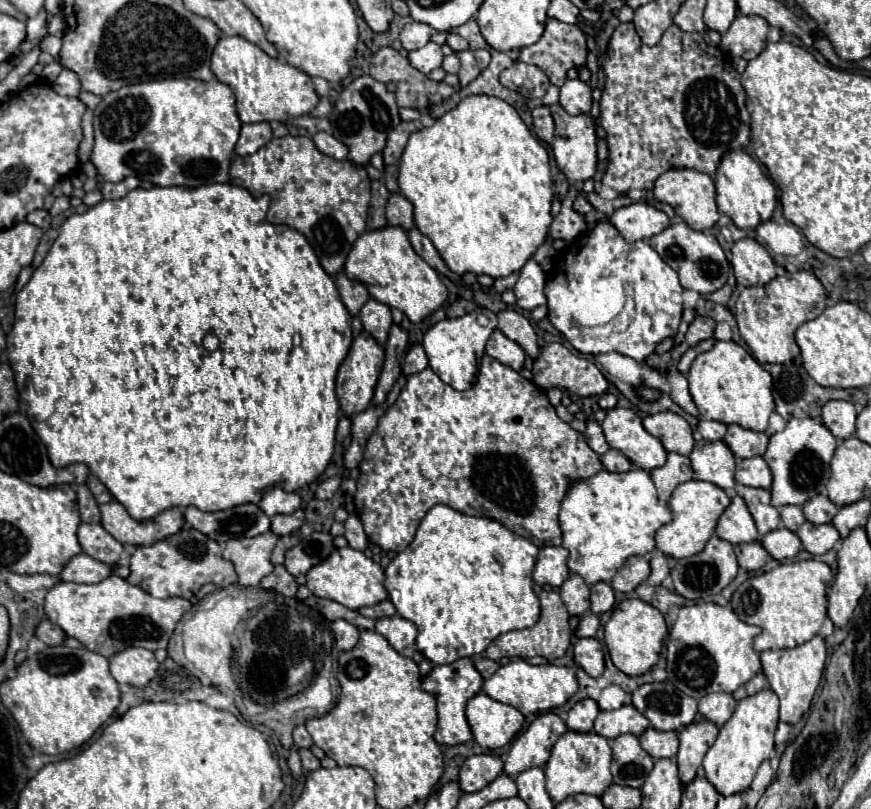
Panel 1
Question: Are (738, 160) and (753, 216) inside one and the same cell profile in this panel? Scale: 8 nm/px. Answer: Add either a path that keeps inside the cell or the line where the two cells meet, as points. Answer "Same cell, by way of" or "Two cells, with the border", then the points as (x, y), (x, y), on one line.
Same cell, by way of (739, 189)

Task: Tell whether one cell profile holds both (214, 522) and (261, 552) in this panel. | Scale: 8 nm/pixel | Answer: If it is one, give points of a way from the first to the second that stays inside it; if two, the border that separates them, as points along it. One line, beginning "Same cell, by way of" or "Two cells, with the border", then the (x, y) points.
Two cells, with the border (222, 546), (224, 546), (224, 544), (228, 540), (242, 539), (243, 537), (256, 537), (257, 535), (261, 535), (261, 533), (266, 533), (270, 530)

